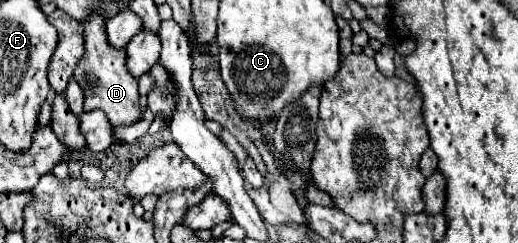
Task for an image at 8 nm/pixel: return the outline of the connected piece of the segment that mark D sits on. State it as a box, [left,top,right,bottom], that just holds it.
[75,18,139,126]

